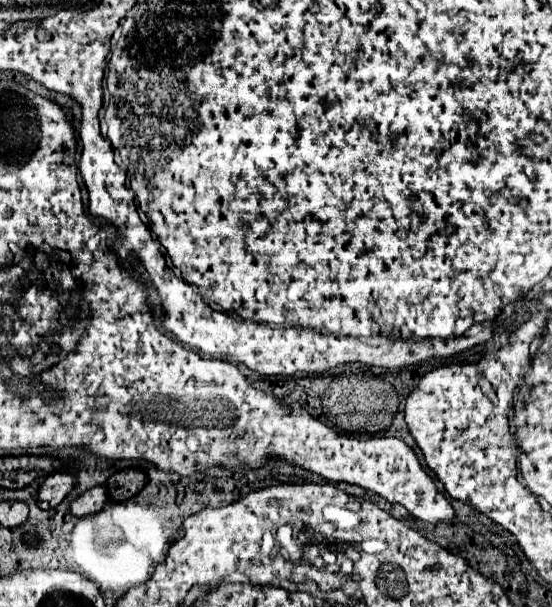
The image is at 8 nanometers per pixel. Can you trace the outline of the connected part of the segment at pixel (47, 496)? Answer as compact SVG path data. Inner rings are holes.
M73 471L51 473L39 487L39 507L51 509L57 507L75 487L77 475Z

